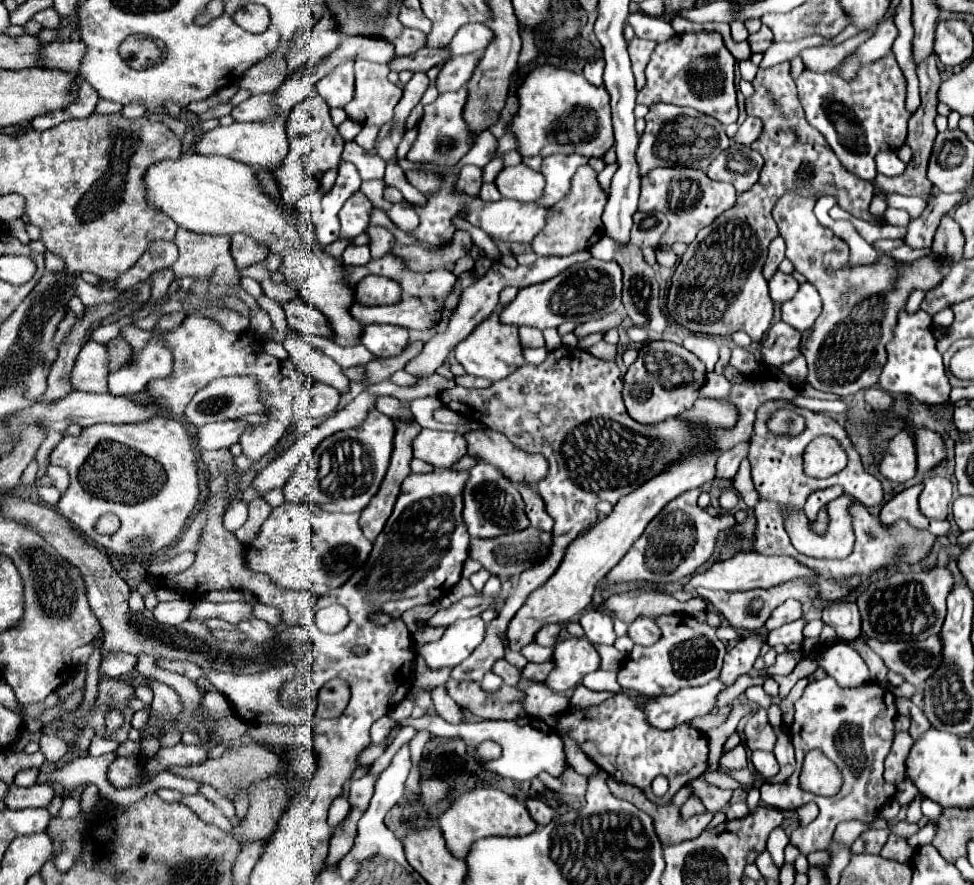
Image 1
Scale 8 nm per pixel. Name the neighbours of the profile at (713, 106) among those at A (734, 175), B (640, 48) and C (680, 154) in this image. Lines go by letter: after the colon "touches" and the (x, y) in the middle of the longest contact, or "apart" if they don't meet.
A: apart
B: touches (645, 68)
C: touches (692, 108)

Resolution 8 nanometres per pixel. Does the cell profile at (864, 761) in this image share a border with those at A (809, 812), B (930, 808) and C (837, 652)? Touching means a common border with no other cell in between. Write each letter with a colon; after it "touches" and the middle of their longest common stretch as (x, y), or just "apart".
A: touches (816, 815)
B: apart
C: touches (846, 687)

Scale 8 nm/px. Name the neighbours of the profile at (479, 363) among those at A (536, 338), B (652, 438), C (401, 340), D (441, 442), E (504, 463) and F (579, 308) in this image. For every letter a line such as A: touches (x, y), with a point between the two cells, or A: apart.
A: touches (518, 336)
B: touches (509, 374)
C: apart
D: apart
E: apart
F: touches (505, 322)

